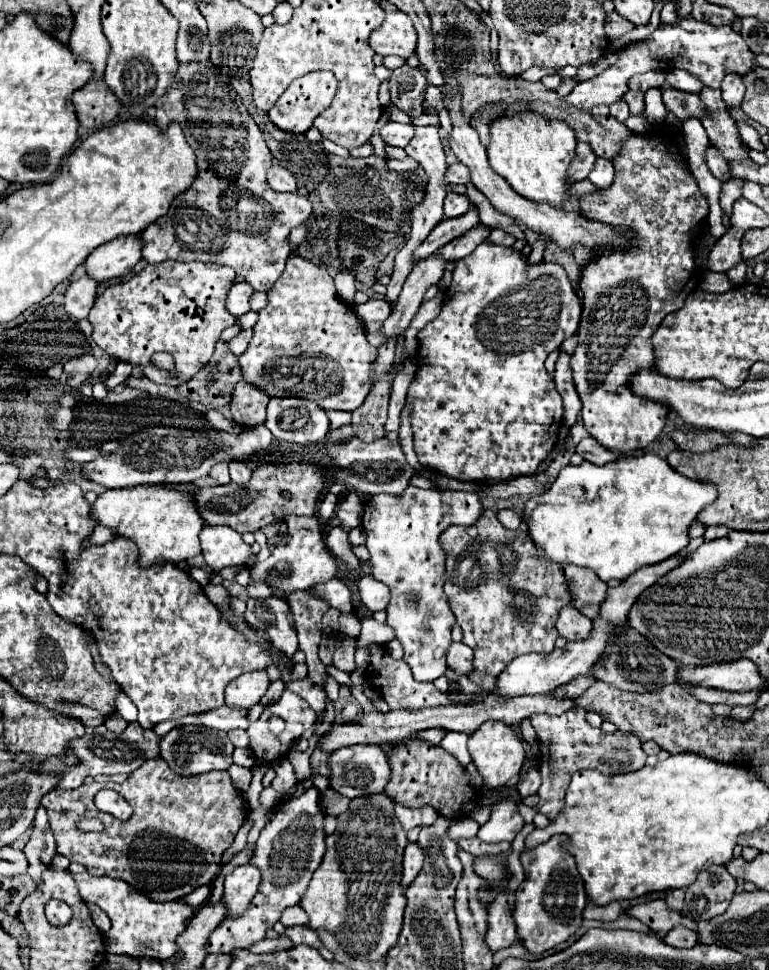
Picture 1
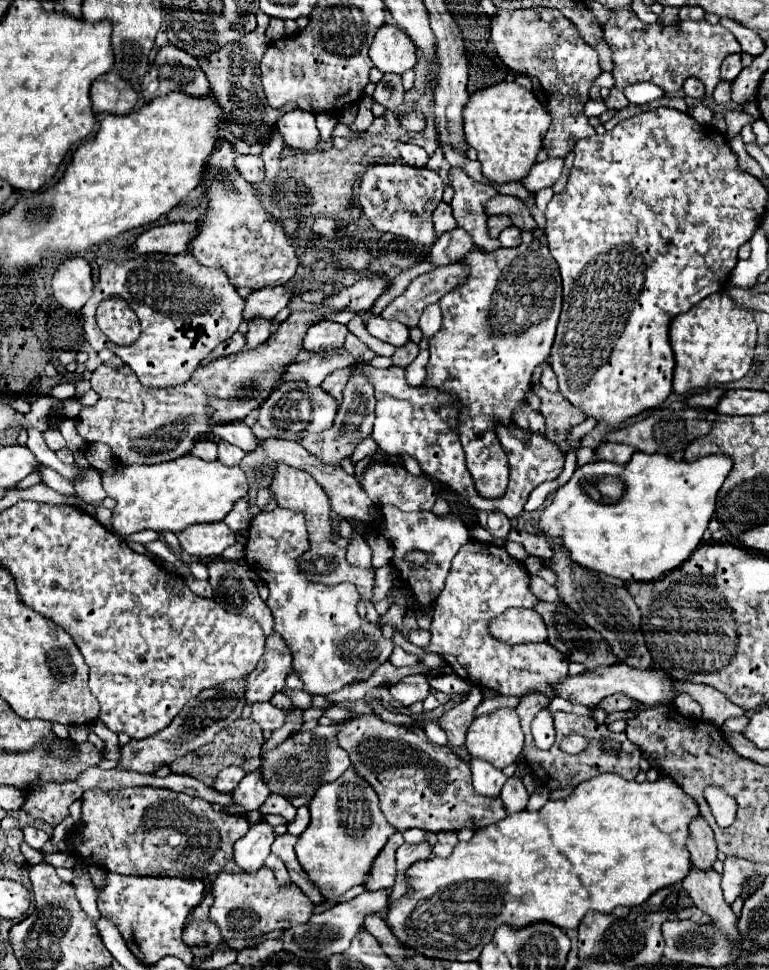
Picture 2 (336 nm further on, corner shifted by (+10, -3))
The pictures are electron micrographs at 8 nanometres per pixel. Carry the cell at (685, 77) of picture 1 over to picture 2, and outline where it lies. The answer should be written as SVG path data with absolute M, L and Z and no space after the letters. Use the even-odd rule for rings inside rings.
M688 78L688 80L684 82L684 92L686 92L686 96L702 98L702 96L704 96L704 84L700 84L700 80Z

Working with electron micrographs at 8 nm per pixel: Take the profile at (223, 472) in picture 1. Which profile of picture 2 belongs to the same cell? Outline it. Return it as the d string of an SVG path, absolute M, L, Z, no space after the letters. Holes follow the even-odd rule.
M204 438L204 440L196 442L196 446L192 448L190 454L198 456L202 460L216 460L218 458L218 454L216 454L216 442L210 440L210 438Z

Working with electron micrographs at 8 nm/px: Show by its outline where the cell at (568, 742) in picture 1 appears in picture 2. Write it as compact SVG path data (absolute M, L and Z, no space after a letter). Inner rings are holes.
M528 694L528 696L522 696L520 698L520 704L516 708L518 716L522 718L522 730L526 734L526 744L524 744L524 758L526 762L530 764L532 772L534 772L534 778L540 786L548 788L550 792L552 790L558 790L558 788L564 788L568 784L580 784L584 780L590 780L598 774L604 774L604 772L612 772L612 774L618 774L626 780L634 780L636 774L640 772L640 748L636 744L632 744L624 732L616 734L616 732L610 732L606 728L606 724L598 724L594 722L592 718L586 718L586 716L576 716L576 714L566 714L566 712L556 712L554 714L554 726L556 726L556 742L550 750L538 750L534 746L534 740L532 740L532 734L530 734L530 726L528 726L528 718L534 718L542 708L544 704L548 704L548 698L540 696L540 694ZM568 732L580 732L582 736L588 738L588 748L576 756L570 756L566 752L560 750L560 740L568 734Z

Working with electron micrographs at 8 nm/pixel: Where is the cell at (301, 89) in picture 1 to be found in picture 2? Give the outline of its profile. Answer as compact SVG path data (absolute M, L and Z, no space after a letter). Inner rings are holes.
M292 110L278 118L278 130L282 132L288 146L298 150L314 150L320 142L316 120L312 112Z

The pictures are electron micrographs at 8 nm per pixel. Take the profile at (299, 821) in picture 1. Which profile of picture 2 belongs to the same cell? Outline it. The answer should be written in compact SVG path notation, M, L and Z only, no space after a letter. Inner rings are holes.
M270 794L268 800L258 808L258 812L262 812L262 814L280 814L286 820L292 820L296 816L296 808L288 800L284 800L284 796L278 796L278 794Z

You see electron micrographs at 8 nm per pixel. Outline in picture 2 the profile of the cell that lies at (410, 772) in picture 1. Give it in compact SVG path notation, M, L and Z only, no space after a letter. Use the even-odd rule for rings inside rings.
M362 714L340 724L338 744L350 754L356 772L372 784L372 788L380 798L380 808L386 820L400 832L408 828L420 828L430 832L444 832L444 830L456 832L464 826L476 830L508 816L504 812L504 804L500 796L486 798L476 794L476 790L472 788L472 776L468 764L460 756L456 756L456 752L450 750L448 746L438 746L430 742L420 726L388 724L376 714Z

